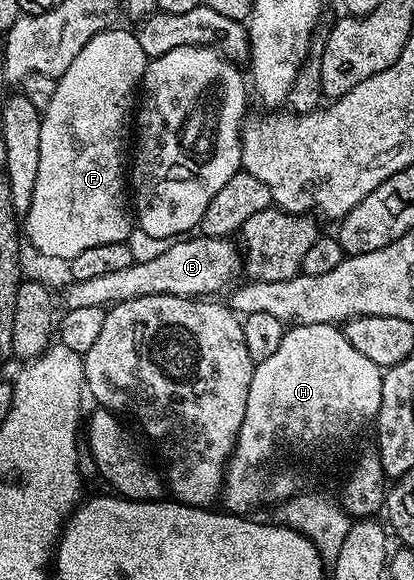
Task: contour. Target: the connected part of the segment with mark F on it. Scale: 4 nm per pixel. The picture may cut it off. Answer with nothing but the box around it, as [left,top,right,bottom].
[21,30,149,249]

